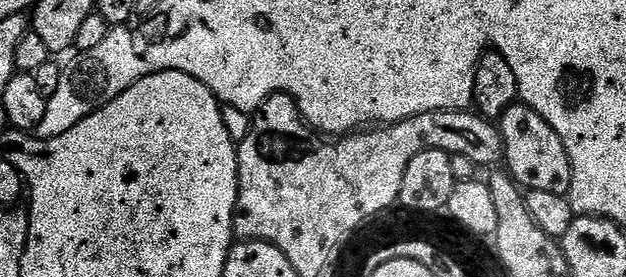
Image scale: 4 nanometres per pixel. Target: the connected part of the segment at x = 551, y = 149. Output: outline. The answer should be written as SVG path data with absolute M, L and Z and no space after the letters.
M516 103L504 111L497 127L502 135L505 168L519 187L526 191L549 191L561 197L569 194L572 187L572 163L560 135L548 127L545 119L536 115L532 107Z

